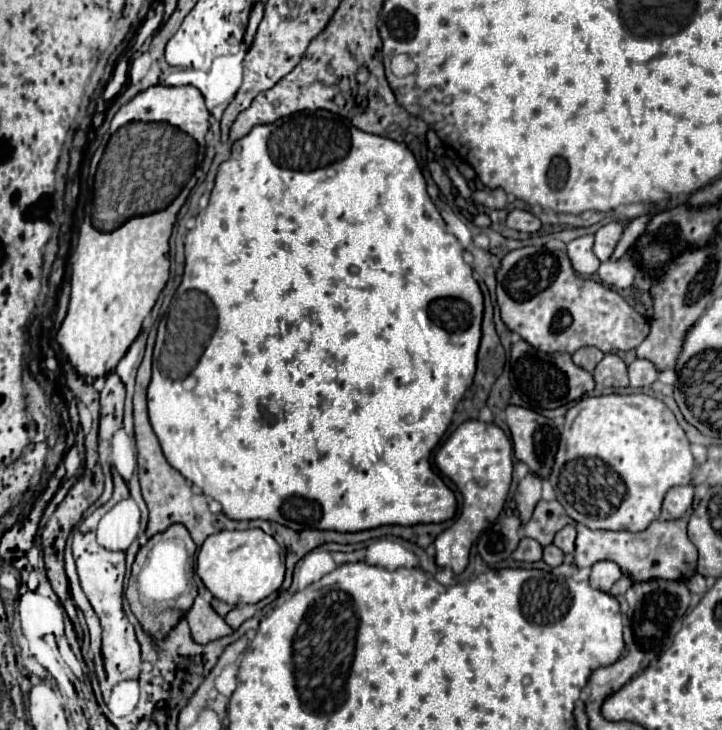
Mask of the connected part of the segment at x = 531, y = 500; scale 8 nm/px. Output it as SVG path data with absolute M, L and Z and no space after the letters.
M529 472L519 482L515 502L517 502L517 508L519 508L519 516L523 518L523 524L531 518L535 504L541 500L541 484L543 484L543 480L539 476L535 476L533 472Z

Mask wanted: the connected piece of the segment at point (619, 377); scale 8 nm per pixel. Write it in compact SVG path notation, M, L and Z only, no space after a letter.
M605 354L605 358L597 364L593 378L597 384L603 384L607 388L619 388L629 384L627 366L617 354Z

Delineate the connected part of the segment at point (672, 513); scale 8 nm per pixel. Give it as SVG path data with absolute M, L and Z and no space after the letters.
M673 486L663 500L661 520L681 518L693 502L693 486Z

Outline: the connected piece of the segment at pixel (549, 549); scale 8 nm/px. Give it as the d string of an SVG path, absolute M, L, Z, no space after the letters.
M549 544L543 548L543 560L549 566L559 566L559 564L563 564L563 552L555 544Z

